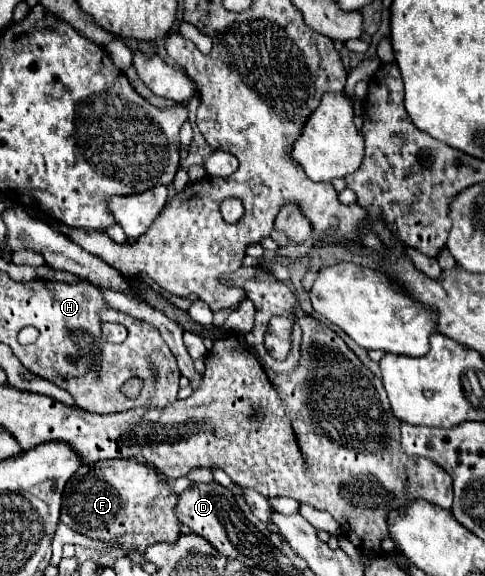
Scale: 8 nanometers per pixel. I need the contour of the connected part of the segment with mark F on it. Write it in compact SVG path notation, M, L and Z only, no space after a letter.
M134 457L130 459L104 459L104 461L96 461L90 465L82 465L74 477L70 477L70 481L64 487L64 495L62 495L62 511L60 511L60 521L66 523L70 529L74 529L76 533L82 533L90 539L96 541L112 541L118 539L120 549L124 553L128 553L130 549L138 549L140 553L144 553L144 549L148 545L166 541L166 543L176 543L176 539L180 537L180 519L174 513L178 495L172 493L172 485L170 481L164 481L160 477L160 473L144 463L138 463Z

